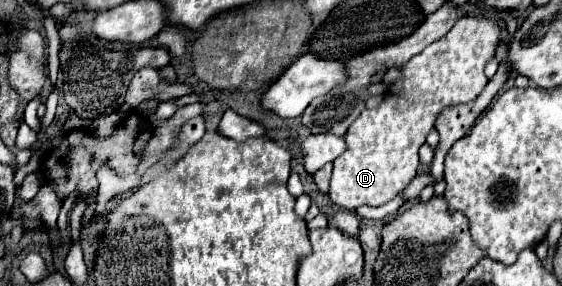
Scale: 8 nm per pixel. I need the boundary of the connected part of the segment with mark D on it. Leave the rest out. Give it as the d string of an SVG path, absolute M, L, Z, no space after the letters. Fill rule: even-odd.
M461 17L443 39L427 45L419 55L415 55L411 61L401 65L401 79L389 87L383 103L375 109L365 109L351 123L345 135L349 149L341 157L337 157L333 163L333 175L331 175L331 187L329 187L331 201L343 209L355 211L361 205L379 207L391 201L395 195L399 195L417 175L417 169L419 169L417 151L425 143L427 133L435 127L437 115L445 107L475 101L479 93L483 91L483 87L487 85L489 79L485 77L485 63L491 57L495 57L499 35L501 35L501 29L497 19Z

